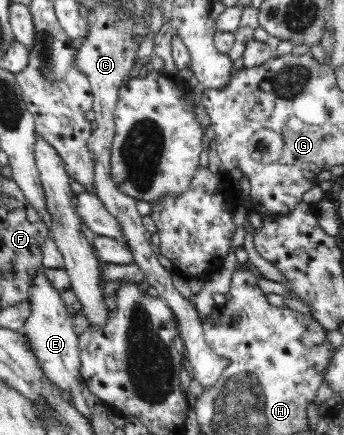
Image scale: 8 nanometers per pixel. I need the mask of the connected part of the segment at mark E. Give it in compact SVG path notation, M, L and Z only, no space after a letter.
M41 267L32 275L29 297L27 298L29 313L22 326L22 333L29 339L31 351L34 352L45 377L59 390L71 392L77 412L89 419L91 412L84 401L78 384L80 379L77 377L80 371L79 346L78 335L72 324L73 314L67 311L67 304L61 298L61 291L57 290L55 284L51 284L46 272L47 269Z

